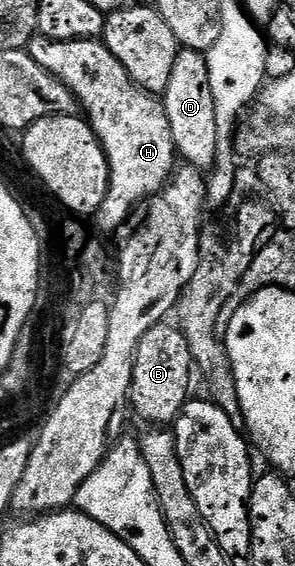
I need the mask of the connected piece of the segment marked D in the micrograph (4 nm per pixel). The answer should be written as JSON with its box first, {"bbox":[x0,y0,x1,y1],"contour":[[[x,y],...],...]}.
{"bbox":[163,48,217,170],"contour":[[[181,48],[175,58],[175,66],[171,69],[171,78],[167,81],[167,90],[163,97],[167,122],[171,122],[171,138],[177,147],[178,157],[186,165],[208,170],[217,160],[217,131],[215,130],[215,97],[211,95],[211,78],[207,74],[207,62],[204,52],[196,52],[190,48]]]}

